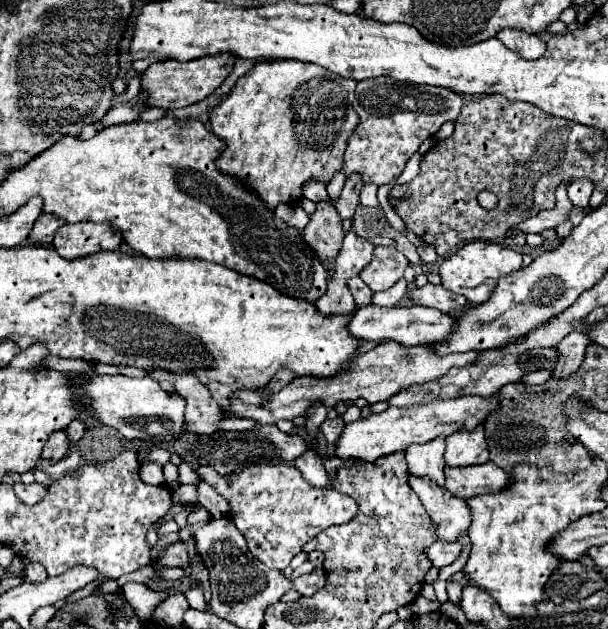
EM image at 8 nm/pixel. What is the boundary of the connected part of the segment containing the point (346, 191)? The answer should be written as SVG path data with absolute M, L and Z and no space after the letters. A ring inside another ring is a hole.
M350 174L344 188L342 188L342 194L340 194L340 200L336 202L336 210L340 214L340 218L352 218L352 212L354 208L360 204L360 190L362 190L364 182L362 182L362 176L360 174Z

